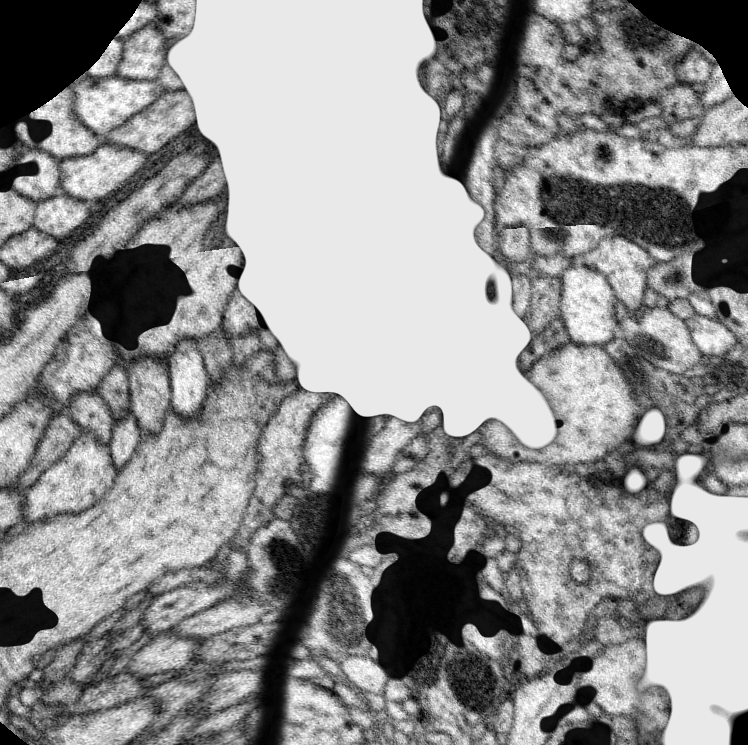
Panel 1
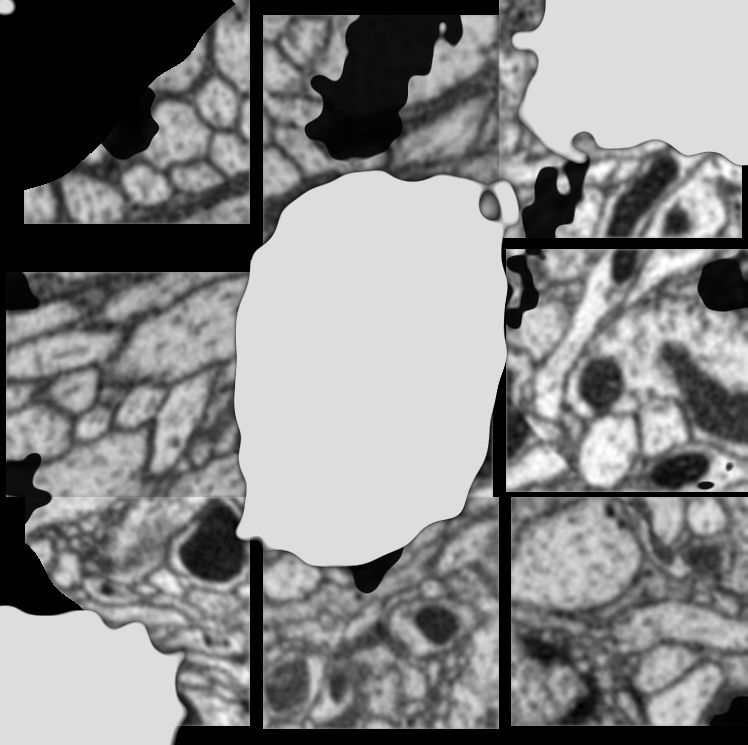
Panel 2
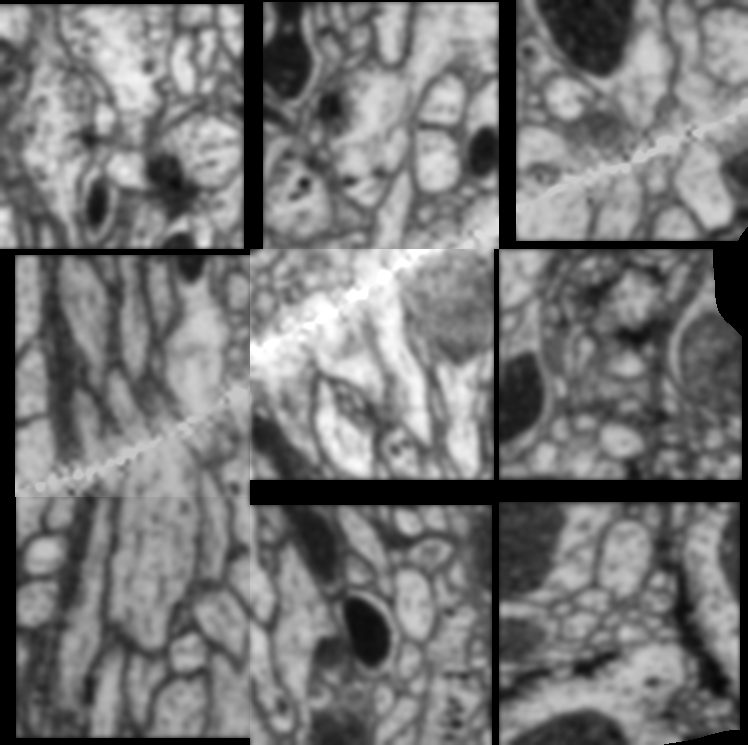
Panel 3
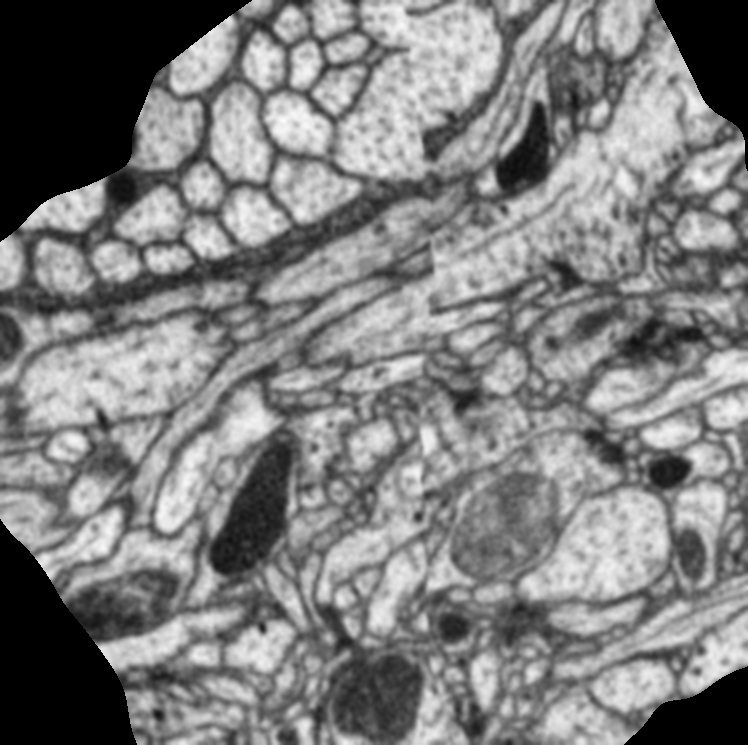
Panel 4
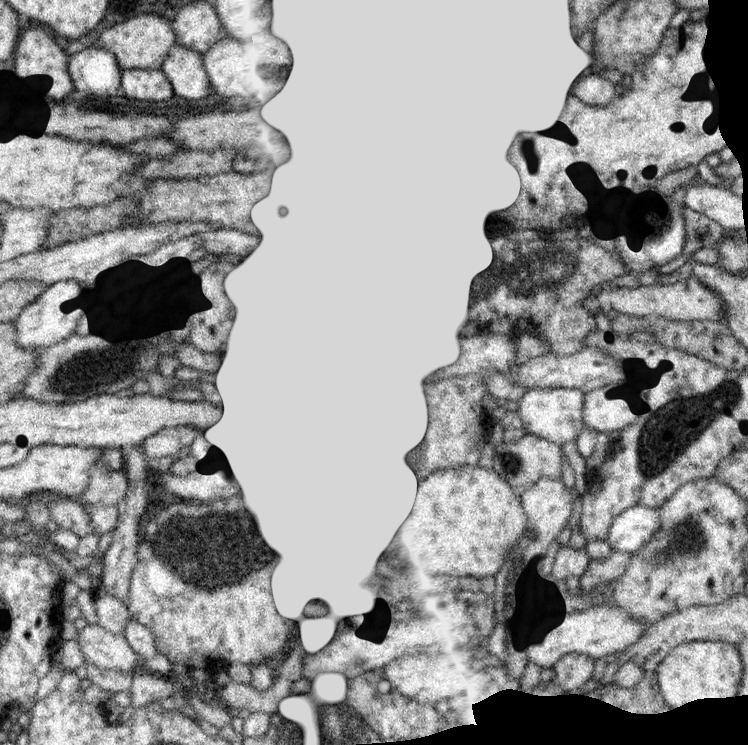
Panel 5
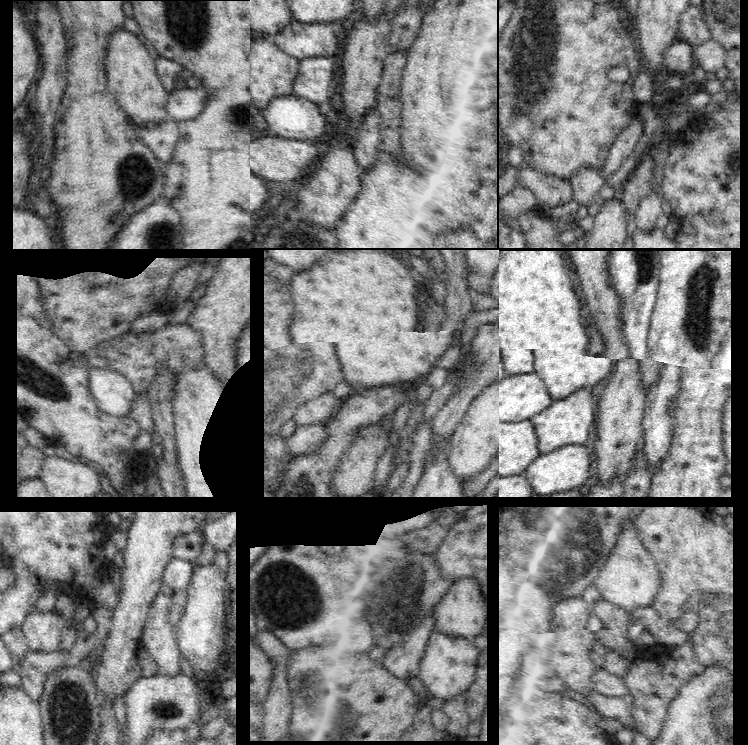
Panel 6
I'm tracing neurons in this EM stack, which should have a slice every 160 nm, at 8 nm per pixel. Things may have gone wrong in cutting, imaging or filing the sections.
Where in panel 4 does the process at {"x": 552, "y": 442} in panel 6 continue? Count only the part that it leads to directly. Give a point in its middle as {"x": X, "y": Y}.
{"x": 309, "y": 190}

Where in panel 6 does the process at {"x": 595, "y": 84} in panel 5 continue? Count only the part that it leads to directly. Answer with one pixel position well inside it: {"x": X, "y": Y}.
{"x": 183, "y": 105}

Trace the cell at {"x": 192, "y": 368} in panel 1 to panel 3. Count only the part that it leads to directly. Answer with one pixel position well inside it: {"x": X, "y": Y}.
{"x": 250, "y": 642}

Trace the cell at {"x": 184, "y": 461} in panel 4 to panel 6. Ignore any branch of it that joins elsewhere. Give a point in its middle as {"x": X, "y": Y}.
{"x": 16, "y": 730}

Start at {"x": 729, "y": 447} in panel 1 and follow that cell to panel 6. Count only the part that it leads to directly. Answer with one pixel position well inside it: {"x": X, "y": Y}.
{"x": 480, "y": 434}

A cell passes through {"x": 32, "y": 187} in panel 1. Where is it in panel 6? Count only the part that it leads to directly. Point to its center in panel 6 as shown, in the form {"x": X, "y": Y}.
{"x": 265, "y": 13}

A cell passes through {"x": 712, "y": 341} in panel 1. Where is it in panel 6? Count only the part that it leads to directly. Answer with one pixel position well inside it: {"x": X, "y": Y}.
{"x": 113, "y": 395}

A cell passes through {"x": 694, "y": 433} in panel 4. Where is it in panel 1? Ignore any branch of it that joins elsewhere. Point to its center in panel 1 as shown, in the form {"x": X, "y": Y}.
{"x": 587, "y": 311}

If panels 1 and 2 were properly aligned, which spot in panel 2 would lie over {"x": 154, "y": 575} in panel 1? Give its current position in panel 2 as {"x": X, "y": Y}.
{"x": 119, "y": 497}

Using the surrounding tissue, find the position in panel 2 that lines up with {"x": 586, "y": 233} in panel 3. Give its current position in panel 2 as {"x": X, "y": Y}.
{"x": 604, "y": 609}

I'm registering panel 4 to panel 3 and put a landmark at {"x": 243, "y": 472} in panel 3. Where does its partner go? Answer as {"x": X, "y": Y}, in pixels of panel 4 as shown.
{"x": 260, "y": 408}

